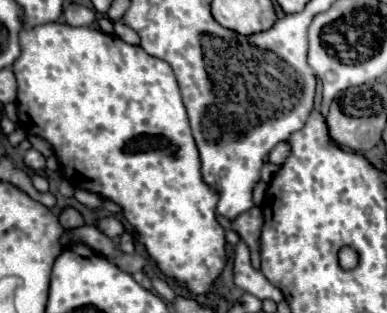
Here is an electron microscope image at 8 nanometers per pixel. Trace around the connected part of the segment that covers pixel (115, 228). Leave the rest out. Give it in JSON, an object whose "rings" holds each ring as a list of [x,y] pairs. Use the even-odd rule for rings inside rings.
{"rings":[[[104,217],[104,219],[100,219],[98,229],[102,233],[106,233],[108,237],[116,237],[116,235],[122,235],[124,233],[124,225],[116,217]]]}

